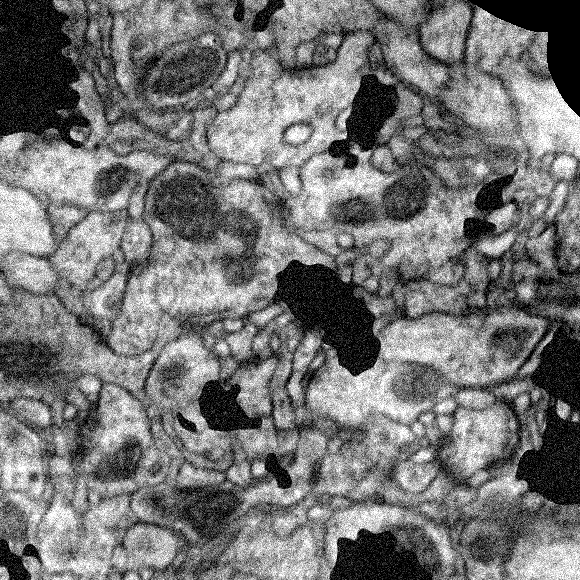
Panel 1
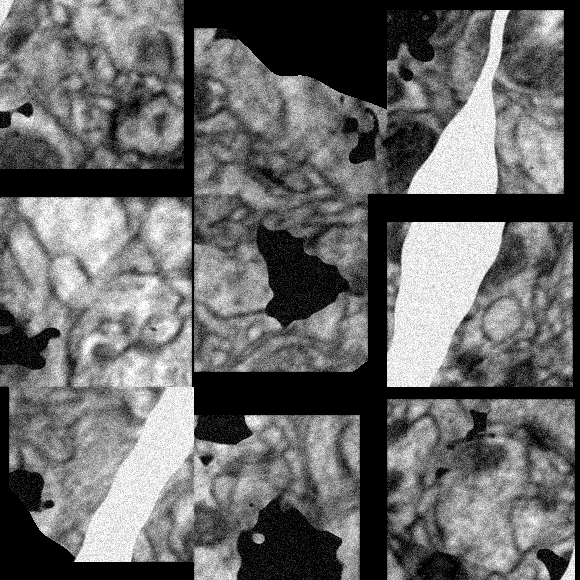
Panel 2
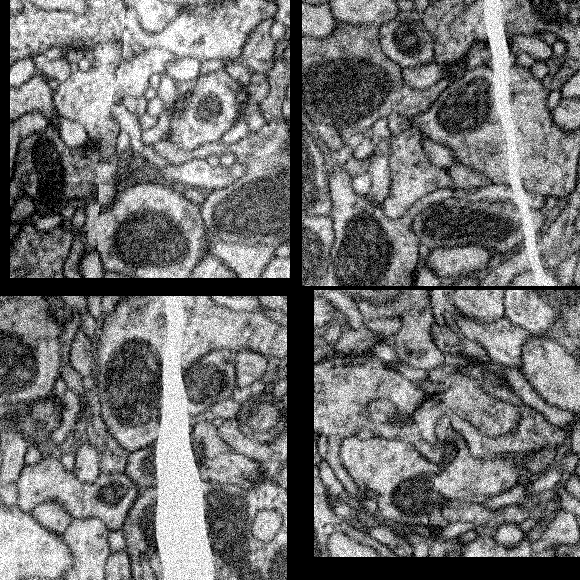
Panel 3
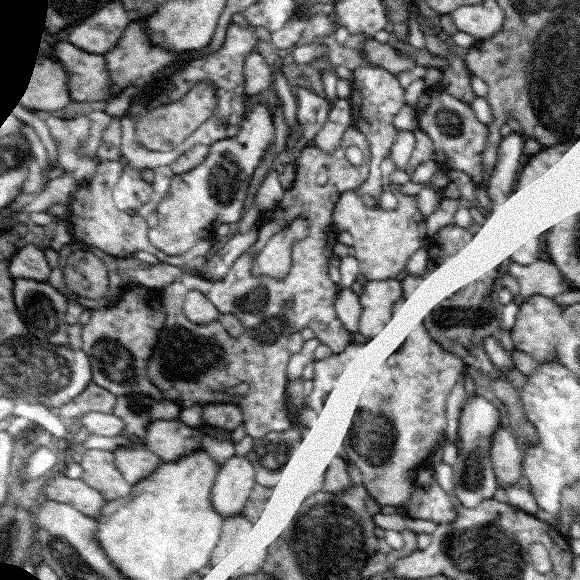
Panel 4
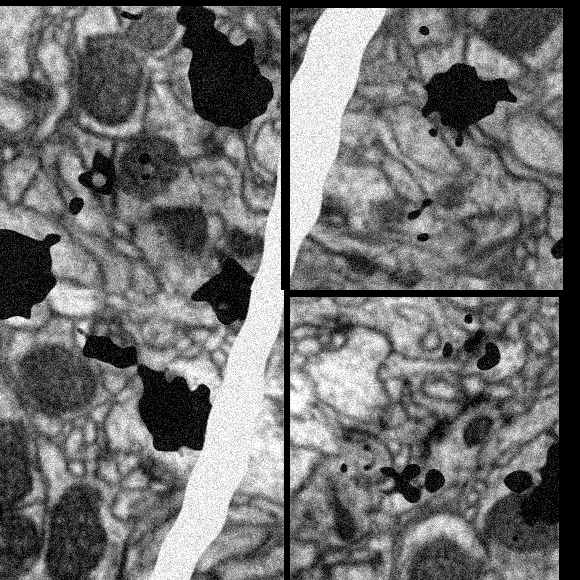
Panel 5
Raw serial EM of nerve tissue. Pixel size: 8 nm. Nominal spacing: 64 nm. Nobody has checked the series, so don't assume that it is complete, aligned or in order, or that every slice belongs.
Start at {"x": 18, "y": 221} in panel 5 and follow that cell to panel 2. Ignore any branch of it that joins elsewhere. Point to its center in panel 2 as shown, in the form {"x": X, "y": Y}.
{"x": 72, "y": 201}

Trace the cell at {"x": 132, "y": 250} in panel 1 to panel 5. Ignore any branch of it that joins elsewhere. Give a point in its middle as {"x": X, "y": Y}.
{"x": 146, "y": 286}

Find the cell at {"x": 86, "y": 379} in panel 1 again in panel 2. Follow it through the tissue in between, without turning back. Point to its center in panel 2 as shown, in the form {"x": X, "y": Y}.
{"x": 416, "y": 410}

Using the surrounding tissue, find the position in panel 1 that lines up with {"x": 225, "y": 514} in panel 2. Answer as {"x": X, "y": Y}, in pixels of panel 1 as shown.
{"x": 407, "y": 177}

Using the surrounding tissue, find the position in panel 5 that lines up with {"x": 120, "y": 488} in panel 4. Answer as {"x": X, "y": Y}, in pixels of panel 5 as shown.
{"x": 11, "y": 196}

